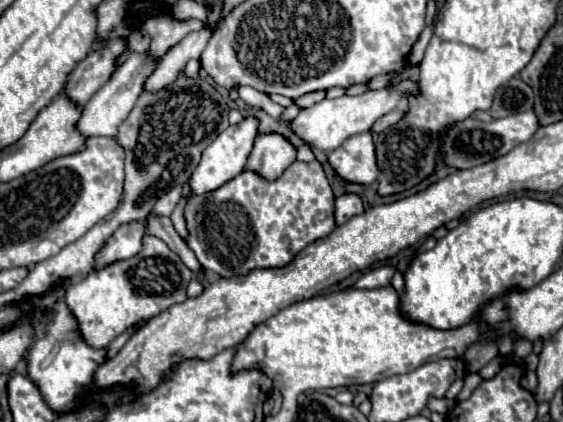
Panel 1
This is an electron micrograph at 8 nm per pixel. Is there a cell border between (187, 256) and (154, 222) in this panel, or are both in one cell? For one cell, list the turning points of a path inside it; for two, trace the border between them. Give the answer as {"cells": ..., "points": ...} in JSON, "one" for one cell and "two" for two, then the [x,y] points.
{"cells":"one","points":[[174,245]]}

